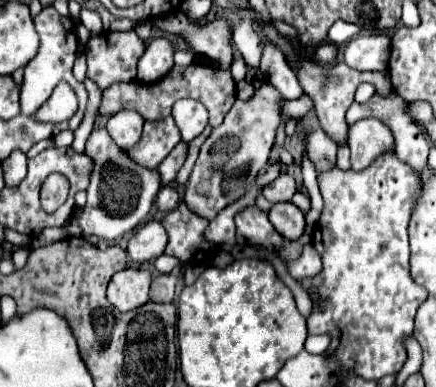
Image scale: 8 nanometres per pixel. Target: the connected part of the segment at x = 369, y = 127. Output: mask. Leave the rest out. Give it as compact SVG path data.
M365 118L349 126L349 148L351 148L351 168L365 170L385 152L393 152L395 142L391 130L375 120Z

